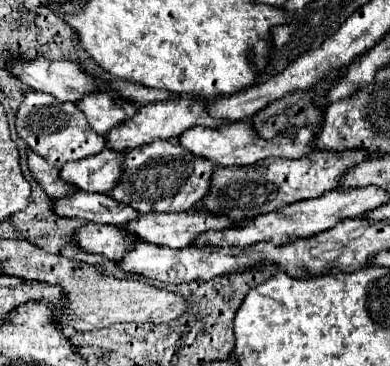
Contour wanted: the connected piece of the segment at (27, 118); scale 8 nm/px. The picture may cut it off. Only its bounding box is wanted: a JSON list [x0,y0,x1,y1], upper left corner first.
[17,92,105,168]

